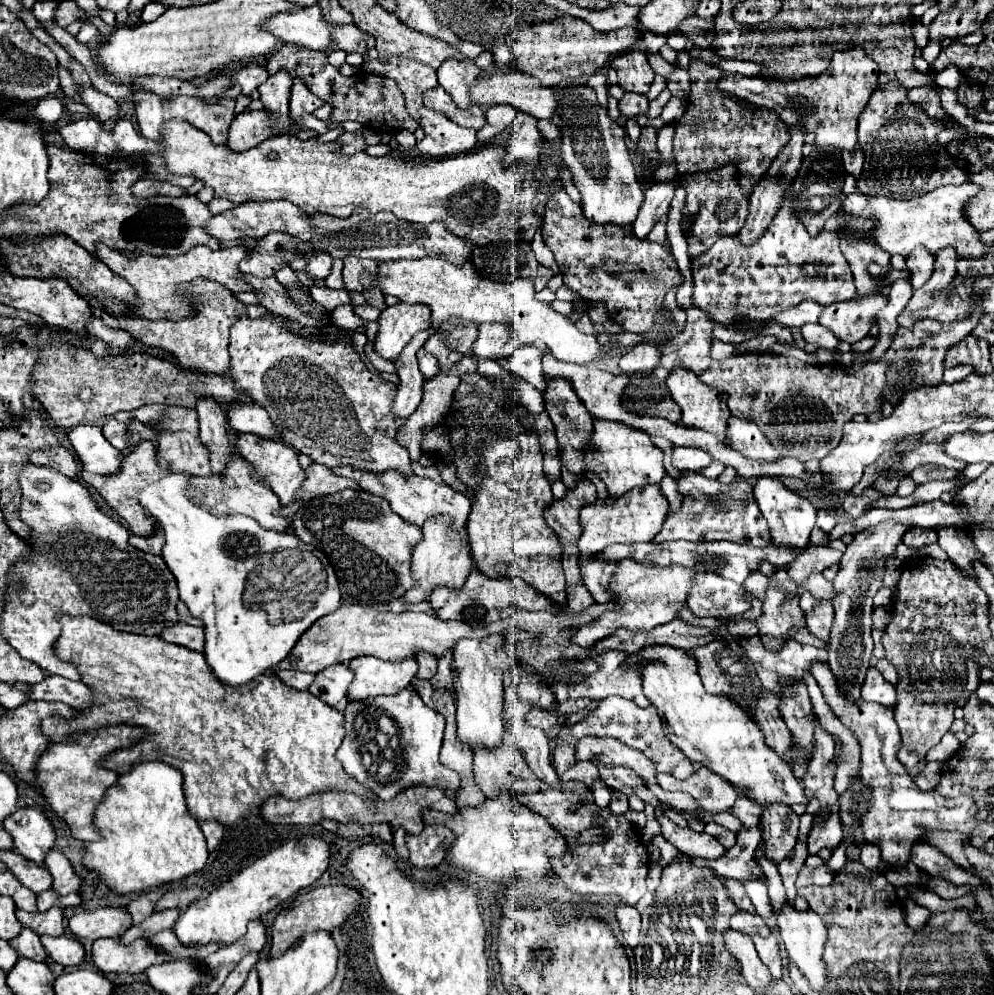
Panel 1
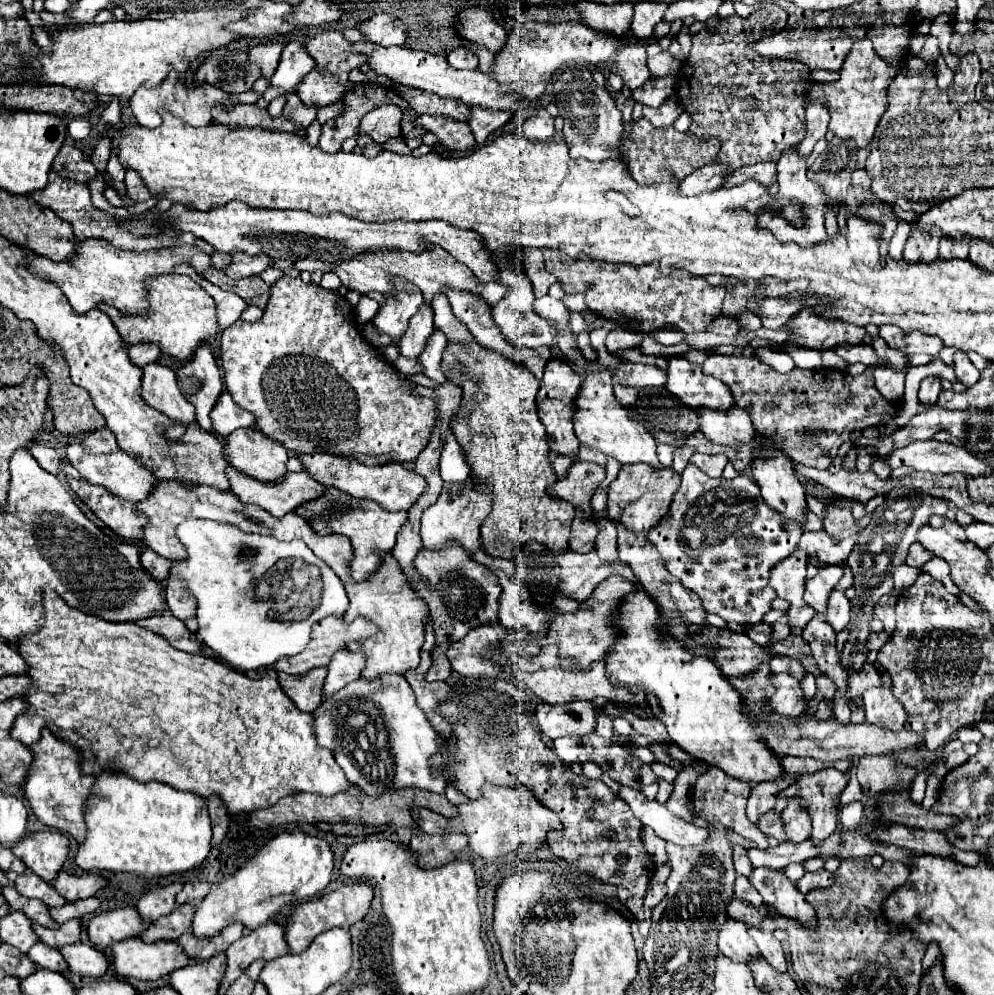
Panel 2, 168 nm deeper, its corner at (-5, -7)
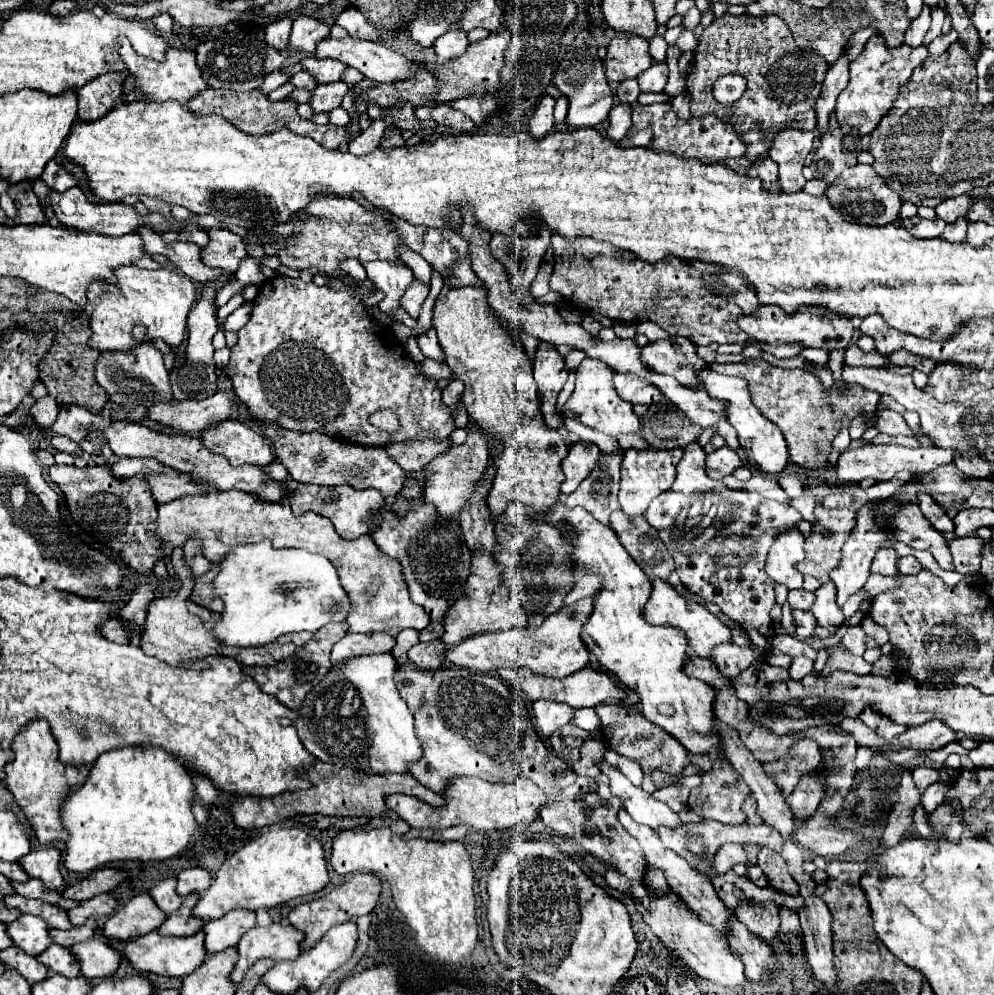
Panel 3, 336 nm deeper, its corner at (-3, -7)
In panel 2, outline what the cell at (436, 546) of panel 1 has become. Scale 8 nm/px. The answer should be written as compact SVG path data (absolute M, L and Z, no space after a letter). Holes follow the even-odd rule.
M468 479L466 485L458 483L444 483L442 493L438 501L424 509L422 515L422 547L428 551L442 551L450 543L458 543L464 549L480 551L480 523L488 515L488 509L492 505L492 497L484 489L476 489L474 481Z

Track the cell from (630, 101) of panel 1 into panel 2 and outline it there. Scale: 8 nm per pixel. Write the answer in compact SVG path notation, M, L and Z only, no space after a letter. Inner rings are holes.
M666 77L666 79L650 79L648 83L644 83L640 89L632 91L632 99L640 105L658 109L670 95L674 95L676 89L676 79L674 77Z

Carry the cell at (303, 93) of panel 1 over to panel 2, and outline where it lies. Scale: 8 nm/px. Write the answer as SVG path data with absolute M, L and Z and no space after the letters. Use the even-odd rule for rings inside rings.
M312 69L312 73L308 73L298 85L296 93L302 99L302 103L306 103L306 107L320 109L336 103L342 91L344 89L336 83L334 77L330 77L328 73L320 73L318 69Z

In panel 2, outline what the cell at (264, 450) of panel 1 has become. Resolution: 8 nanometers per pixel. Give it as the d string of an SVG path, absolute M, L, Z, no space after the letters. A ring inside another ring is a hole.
M238 429L226 437L226 457L234 469L262 483L286 477L288 451L256 429Z

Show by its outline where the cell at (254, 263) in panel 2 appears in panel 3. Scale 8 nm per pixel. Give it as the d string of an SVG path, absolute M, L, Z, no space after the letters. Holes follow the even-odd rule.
M210 227L208 231L208 245L200 251L200 257L204 265L208 267L222 267L236 271L240 259L246 255L246 247L238 235L234 235L228 229L218 229Z

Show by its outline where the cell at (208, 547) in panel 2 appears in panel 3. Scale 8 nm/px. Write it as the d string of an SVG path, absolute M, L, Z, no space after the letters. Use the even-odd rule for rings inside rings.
M260 541L256 545L236 547L222 563L218 577L214 579L216 595L224 601L222 621L214 627L214 637L236 647L256 647L272 643L276 637L296 631L320 629L330 621L344 621L350 613L350 597L342 589L336 567L318 553L308 553L306 549L274 549L270 541Z

